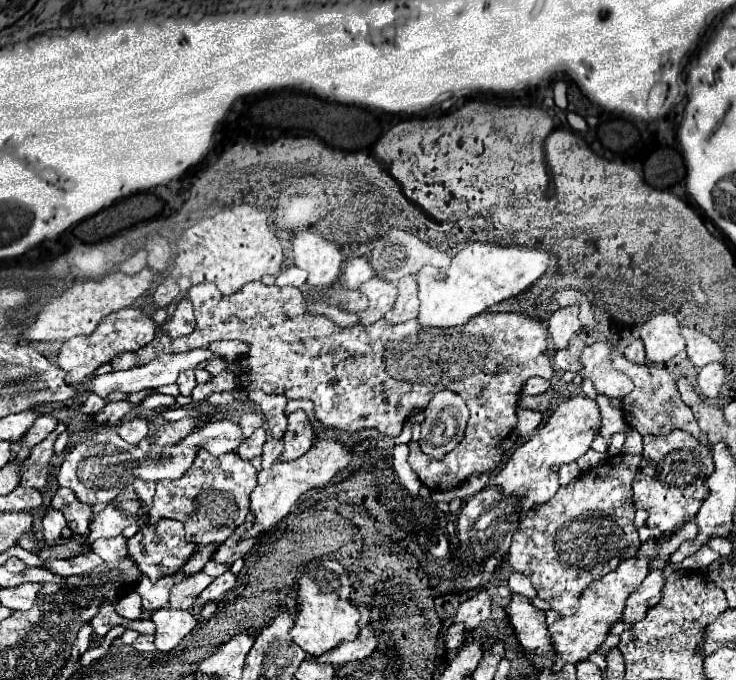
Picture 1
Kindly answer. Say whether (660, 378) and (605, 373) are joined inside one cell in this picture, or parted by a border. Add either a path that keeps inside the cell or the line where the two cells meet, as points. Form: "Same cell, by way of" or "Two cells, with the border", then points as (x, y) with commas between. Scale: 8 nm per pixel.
Two cells, with the border (616, 350), (613, 352), (612, 365), (618, 371), (625, 373), (633, 381), (633, 391), (623, 398)

